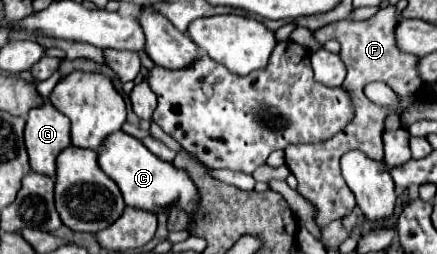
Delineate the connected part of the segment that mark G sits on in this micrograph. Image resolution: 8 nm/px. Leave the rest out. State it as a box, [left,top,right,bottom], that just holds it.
[25,101,69,177]

